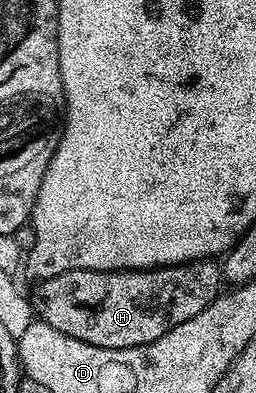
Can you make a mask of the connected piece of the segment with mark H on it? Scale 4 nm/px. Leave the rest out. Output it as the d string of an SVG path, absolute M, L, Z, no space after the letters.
M213 260L185 261L183 265L161 265L158 269L73 269L52 279L41 282L37 287L36 313L48 327L56 327L72 339L92 343L92 347L127 349L150 345L160 339L172 327L188 323L200 315L224 289L222 270Z

